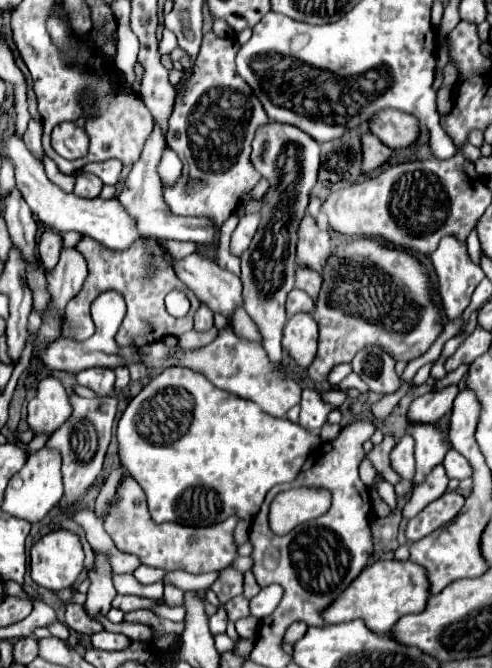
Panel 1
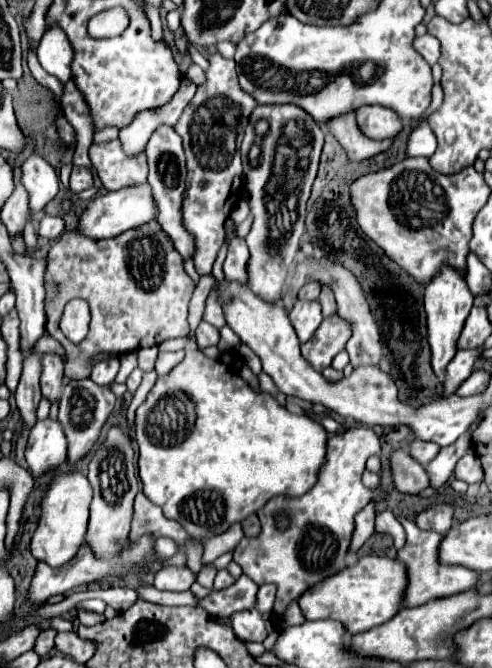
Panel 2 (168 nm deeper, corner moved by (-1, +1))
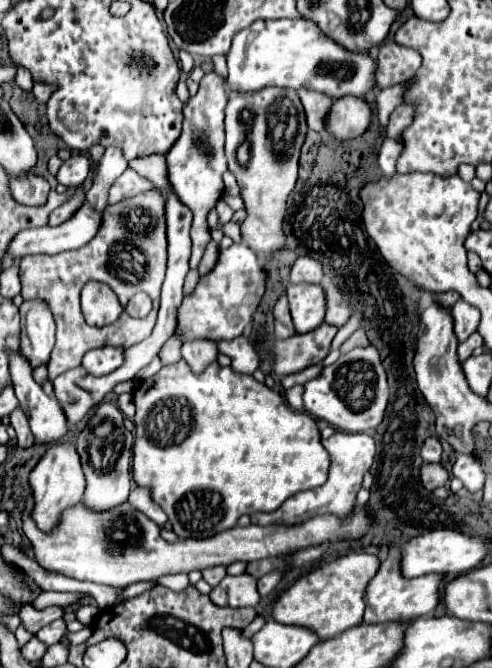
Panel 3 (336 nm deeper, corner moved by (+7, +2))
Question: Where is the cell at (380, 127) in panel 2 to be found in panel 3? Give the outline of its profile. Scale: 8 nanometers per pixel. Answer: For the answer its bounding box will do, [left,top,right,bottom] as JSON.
[326,96,372,140]

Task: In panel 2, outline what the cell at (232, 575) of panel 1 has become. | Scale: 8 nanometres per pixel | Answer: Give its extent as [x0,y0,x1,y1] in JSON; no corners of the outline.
[214,569,234,589]

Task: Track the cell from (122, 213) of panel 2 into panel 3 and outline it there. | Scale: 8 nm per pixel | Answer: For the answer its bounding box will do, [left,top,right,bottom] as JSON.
[8,202,104,258]

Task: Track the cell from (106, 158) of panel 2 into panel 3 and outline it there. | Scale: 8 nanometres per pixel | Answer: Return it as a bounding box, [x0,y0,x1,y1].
[108,168,150,204]

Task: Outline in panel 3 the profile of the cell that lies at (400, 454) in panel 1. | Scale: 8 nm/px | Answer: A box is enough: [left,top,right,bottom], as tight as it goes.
[420,436,442,462]

